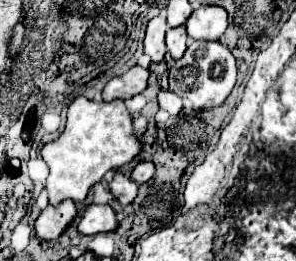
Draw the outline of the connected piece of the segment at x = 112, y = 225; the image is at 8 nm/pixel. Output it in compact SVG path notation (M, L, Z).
M89 205L85 215L79 221L79 233L81 235L97 235L115 231L119 225L119 217L111 205Z

